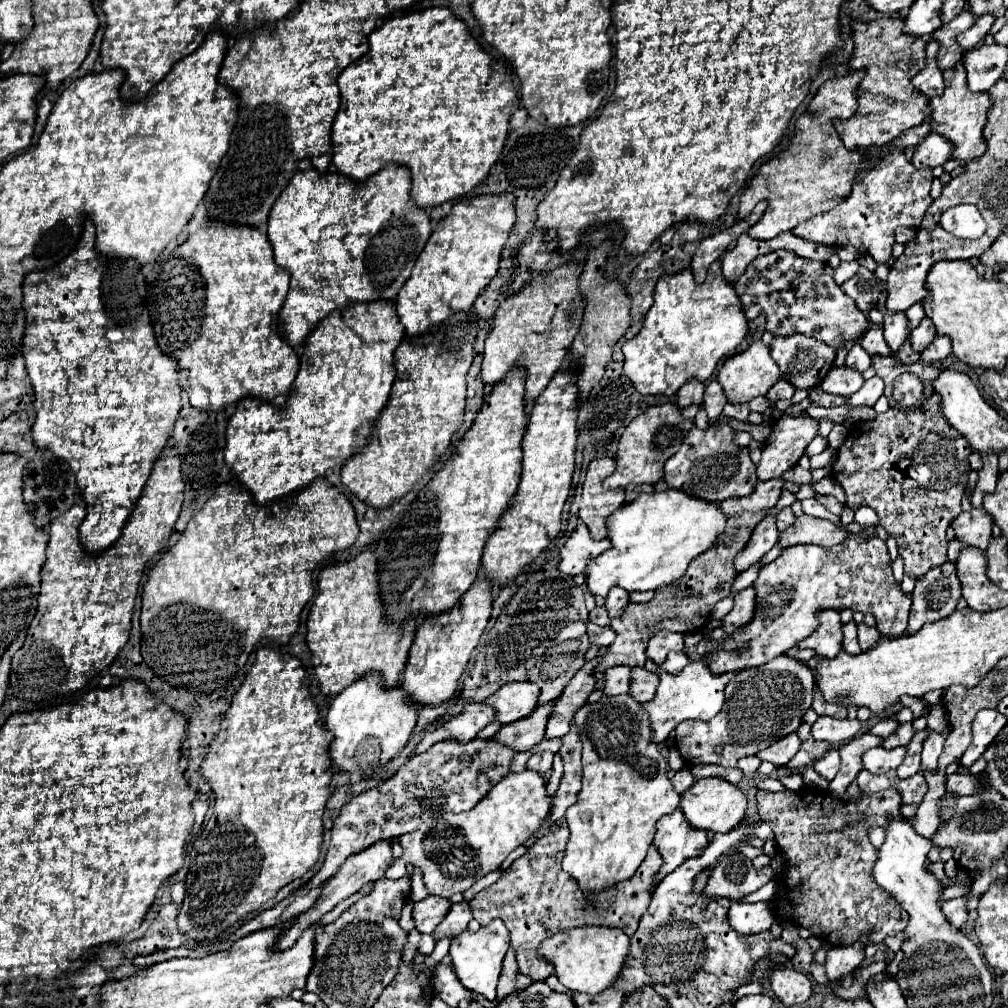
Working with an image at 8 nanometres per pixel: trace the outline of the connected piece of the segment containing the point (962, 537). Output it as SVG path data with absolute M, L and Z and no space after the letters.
M973 508L969 512L961 512L951 528L955 530L955 538L963 542L963 546L985 550L991 540L993 520L983 508Z

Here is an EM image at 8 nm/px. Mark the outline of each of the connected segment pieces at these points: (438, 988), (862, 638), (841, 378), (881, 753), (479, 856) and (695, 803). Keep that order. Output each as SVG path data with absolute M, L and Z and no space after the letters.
M437 964L433 976L433 991L435 996L451 1007L456 1007L463 998L471 996L471 992L467 992L467 988L463 988L463 984L455 980L455 972L449 964Z
M859 624L859 644L861 644L863 652L873 648L879 642L879 638L881 638L881 634L877 632L877 628L867 626L867 624Z
M841 366L841 368L833 368L827 374L827 380L823 380L821 388L833 396L851 396L863 386L863 382L865 380L859 372L851 372L851 368Z
M883 746L871 748L863 754L863 766L873 774L885 774L889 770L895 770L905 756L905 748L899 746L895 750L885 750Z
M509 772L473 810L425 820L415 832L403 834L399 838L403 860L421 870L429 894L449 898L455 892L465 892L477 878L497 870L517 846L525 844L537 832L549 808L545 782L537 772Z
M701 778L701 780L695 780L695 784L681 794L679 808L693 828L725 834L725 832L733 830L743 820L745 806L747 806L747 798L737 786L729 784L723 778Z

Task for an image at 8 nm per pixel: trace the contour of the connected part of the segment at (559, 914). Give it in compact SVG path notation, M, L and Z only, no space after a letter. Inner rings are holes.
M563 826L541 836L527 850L525 856L515 860L511 868L501 874L501 878L493 886L481 890L469 902L473 918L481 926L491 922L493 918L501 918L505 922L507 930L511 932L511 946L517 950L519 972L529 976L533 982L547 980L547 976L553 974L553 968L545 960L537 958L537 946L543 942L543 938L565 932L569 928L585 926L621 928L627 936L633 936L643 912L647 910L647 904L651 902L651 892L655 890L655 884L651 884L651 876L655 876L659 868L659 852L655 852L655 846L651 846L647 858L629 880L593 894L593 902L589 904L573 876L561 870L561 860L569 835L568 827Z

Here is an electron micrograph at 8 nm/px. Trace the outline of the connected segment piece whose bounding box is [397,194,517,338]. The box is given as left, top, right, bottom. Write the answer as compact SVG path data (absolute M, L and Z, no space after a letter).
M483 194L453 204L451 212L437 224L435 232L427 240L423 252L419 254L419 260L415 262L411 278L407 280L407 284L403 284L397 296L397 314L401 324L405 326L407 338L435 332L439 322L443 322L447 316L451 316L453 312L467 312L473 306L475 298L481 294L481 290L493 280L493 276L499 270L501 250L507 242L507 236L515 220L517 214L515 214L513 194Z

